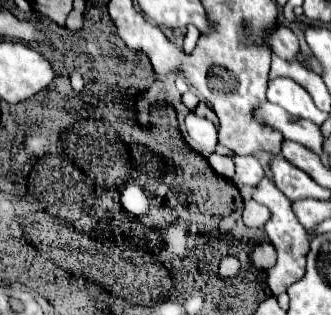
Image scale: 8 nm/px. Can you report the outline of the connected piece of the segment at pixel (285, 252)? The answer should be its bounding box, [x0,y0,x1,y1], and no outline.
[251,177,309,296]

